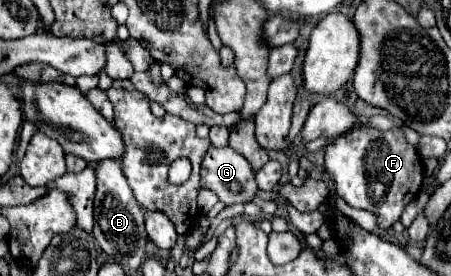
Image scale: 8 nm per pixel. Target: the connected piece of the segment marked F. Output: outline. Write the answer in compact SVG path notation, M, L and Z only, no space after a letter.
M397 127L385 133L375 129L355 129L337 137L325 147L325 171L333 181L335 193L349 207L375 213L377 227L381 229L399 221L401 211L417 197L425 179L417 149L407 143L403 131Z

